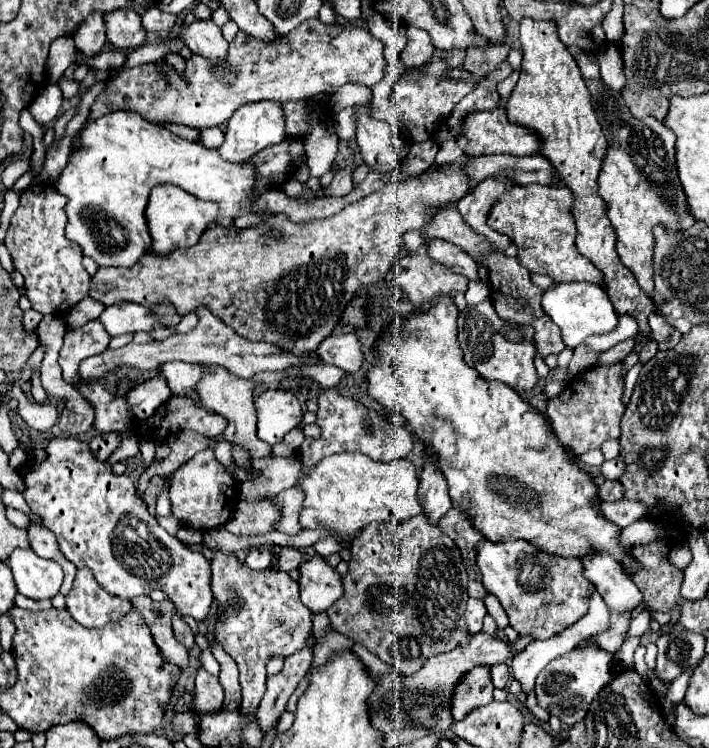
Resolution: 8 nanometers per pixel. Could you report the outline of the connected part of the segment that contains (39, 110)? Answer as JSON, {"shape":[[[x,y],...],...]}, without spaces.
{"shape":[[[49,83],[39,95],[37,99],[31,103],[29,111],[33,115],[33,119],[39,123],[39,125],[47,125],[51,123],[57,113],[59,113],[59,107],[63,103],[63,95],[61,95],[61,89],[57,83]]]}

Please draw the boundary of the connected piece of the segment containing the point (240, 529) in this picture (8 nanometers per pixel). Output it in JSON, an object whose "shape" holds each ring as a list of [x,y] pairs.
{"shape":[[[239,499],[225,529],[233,535],[263,535],[273,531],[275,517],[279,517],[279,509],[271,499],[259,503]]]}

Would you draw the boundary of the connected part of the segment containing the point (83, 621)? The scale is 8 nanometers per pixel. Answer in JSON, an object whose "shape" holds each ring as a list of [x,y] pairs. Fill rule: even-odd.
{"shape":[[[81,569],[75,575],[73,587],[67,595],[67,609],[73,619],[83,627],[103,627],[131,611],[129,601],[111,597],[107,591],[95,585],[93,577]]]}

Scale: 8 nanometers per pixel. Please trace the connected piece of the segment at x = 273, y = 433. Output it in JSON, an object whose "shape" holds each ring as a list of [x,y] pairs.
{"shape":[[[267,389],[255,399],[257,437],[269,445],[283,441],[303,419],[299,399],[285,389]]]}

